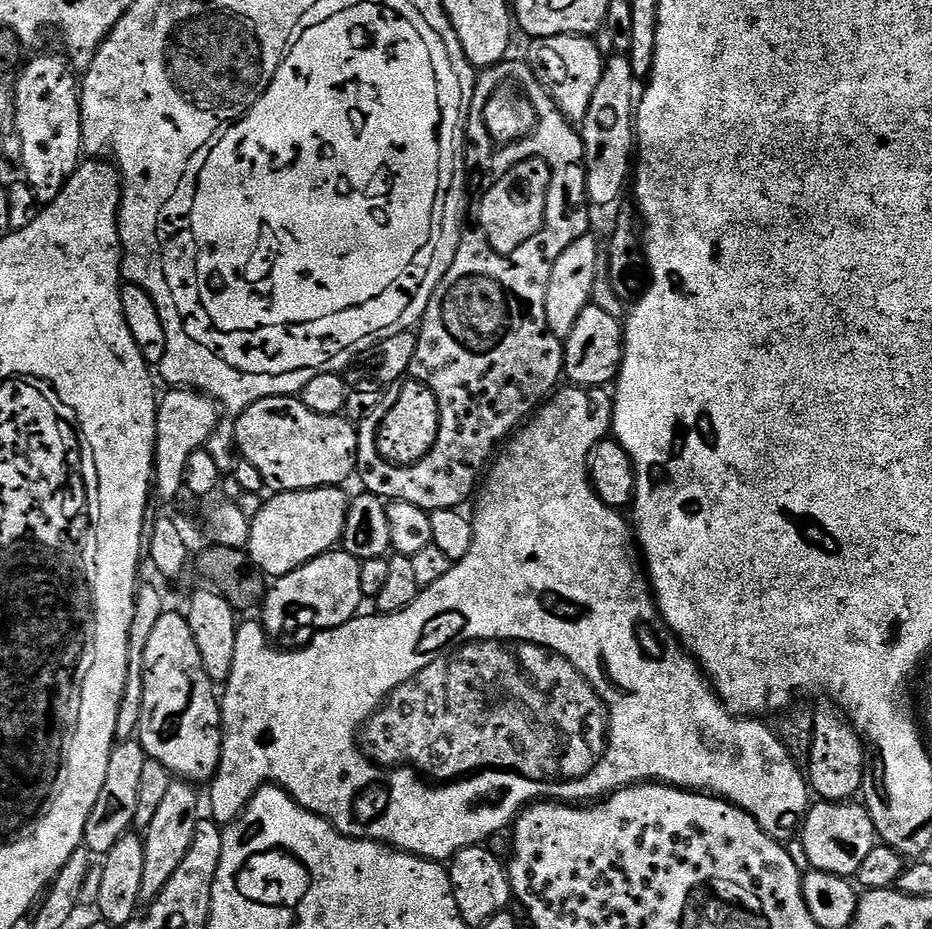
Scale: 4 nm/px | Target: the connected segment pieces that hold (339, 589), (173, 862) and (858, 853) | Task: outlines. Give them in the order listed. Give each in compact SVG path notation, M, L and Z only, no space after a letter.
M343 550L324 552L298 570L271 581L262 601L264 631L277 645L303 646L317 632L353 619L361 611L363 600L360 561Z
M179 778L173 779L162 793L162 802L158 802L158 806L151 813L150 826L143 829L142 839L146 850L146 863L142 873L141 901L151 902L158 898L158 894L162 894L166 882L174 878L174 870L182 866L182 858L186 858L194 842L194 830L202 819L202 812L200 812L202 796L201 793L199 796L192 788L195 787L191 783Z
M860 802L813 803L802 821L802 839L806 858L810 858L815 871L845 878L855 877L870 850L878 846L874 822L867 807Z

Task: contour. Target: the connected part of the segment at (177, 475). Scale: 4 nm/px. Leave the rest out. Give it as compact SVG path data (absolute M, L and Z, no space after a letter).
M168 390L159 397L156 406L156 462L154 465L154 492L164 500L172 500L185 491L184 475L190 454L201 451L208 439L218 430L222 417L215 400L195 390Z

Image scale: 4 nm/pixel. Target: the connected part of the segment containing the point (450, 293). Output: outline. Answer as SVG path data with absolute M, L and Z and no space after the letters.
M506 58L501 64L485 68L479 73L476 89L472 92L472 105L466 109L466 120L473 129L482 130L482 122L478 122L478 112L482 110L488 94L496 86L498 72L506 72L508 76L522 80L530 88L530 92L532 88L540 92L540 96L534 98L534 110L540 112L542 118L536 144L532 148L506 148L502 140L494 138L494 134L478 134L481 136L472 136L469 140L467 137L462 164L467 169L474 162L514 162L524 156L548 156L548 160L554 166L556 178L556 190L554 194L548 194L548 198L552 198L552 202L548 202L548 224L540 234L538 244L528 244L528 252L520 252L516 256L456 254L450 270L446 270L442 282L438 282L424 311L424 318L418 325L414 362L410 362L407 371L411 379L430 386L430 390L436 396L440 407L438 438L427 458L409 468L388 464L380 457L375 446L369 447L368 465L364 468L365 474L368 475L369 484L366 488L369 493L385 502L405 500L429 514L447 508L459 509L464 506L460 504L466 503L468 499L469 503L473 499L485 475L485 465L497 455L501 445L557 391L561 383L559 380L564 376L564 345L547 325L547 287L550 286L551 272L558 258L563 256L563 251L576 239L587 236L590 232L588 223L591 222L592 216L588 213L590 205L586 194L584 142L580 139L580 133L574 127L573 121L567 120L560 113L558 106L550 98L548 89L532 73L531 66L523 59L512 59Z

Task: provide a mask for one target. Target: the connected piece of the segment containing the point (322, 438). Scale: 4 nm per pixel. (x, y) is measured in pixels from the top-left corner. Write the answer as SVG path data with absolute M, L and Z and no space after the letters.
M296 396L262 398L235 417L234 424L239 455L255 466L262 474L265 489L273 493L335 488L350 479L356 468L360 440L352 429L353 421L343 415L314 414Z

